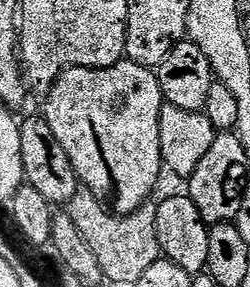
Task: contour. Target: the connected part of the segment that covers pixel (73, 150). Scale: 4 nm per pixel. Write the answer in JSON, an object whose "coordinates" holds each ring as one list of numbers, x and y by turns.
{"coordinates":[[127,60,104,69,70,68,56,78,47,94,42,117,50,124,62,148,66,148,66,156,70,156,70,164,74,164,79,185,93,190,113,214,133,214,139,206,145,205,162,175,159,114,165,100,155,73,149,67]]}

